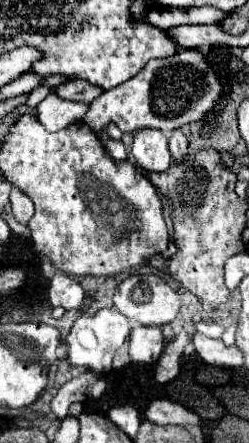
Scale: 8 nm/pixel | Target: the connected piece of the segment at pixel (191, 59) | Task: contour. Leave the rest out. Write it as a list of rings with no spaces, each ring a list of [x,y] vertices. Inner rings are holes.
[[[183,49],[171,57],[151,59],[135,77],[111,91],[103,91],[93,103],[89,103],[83,121],[95,133],[103,131],[109,123],[115,123],[123,133],[131,135],[141,129],[175,131],[185,125],[205,121],[221,99],[223,83],[211,69],[207,55],[199,49]]]

